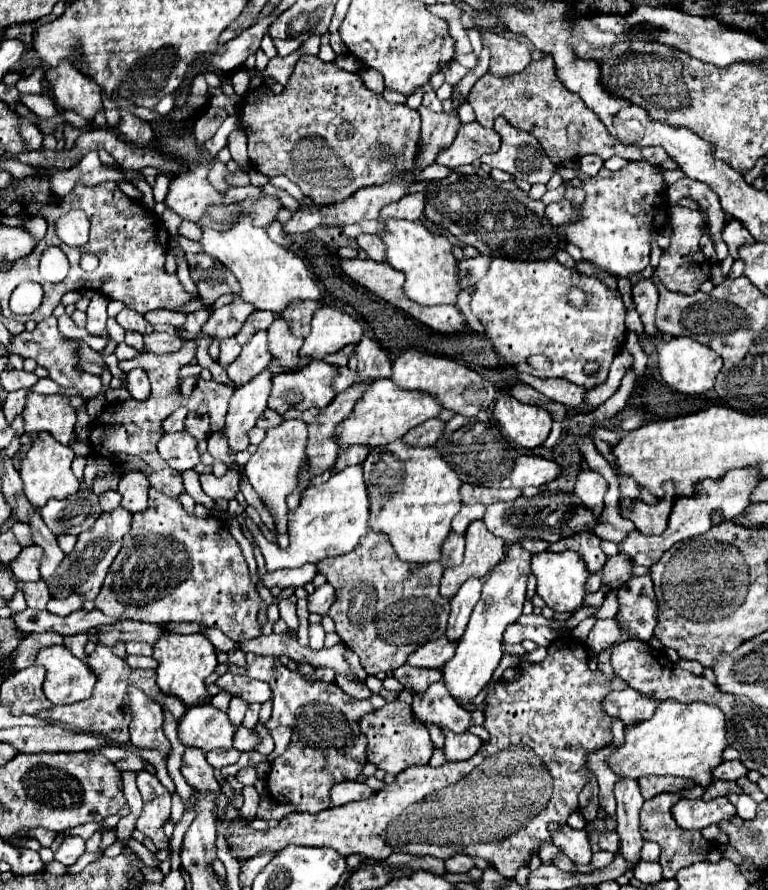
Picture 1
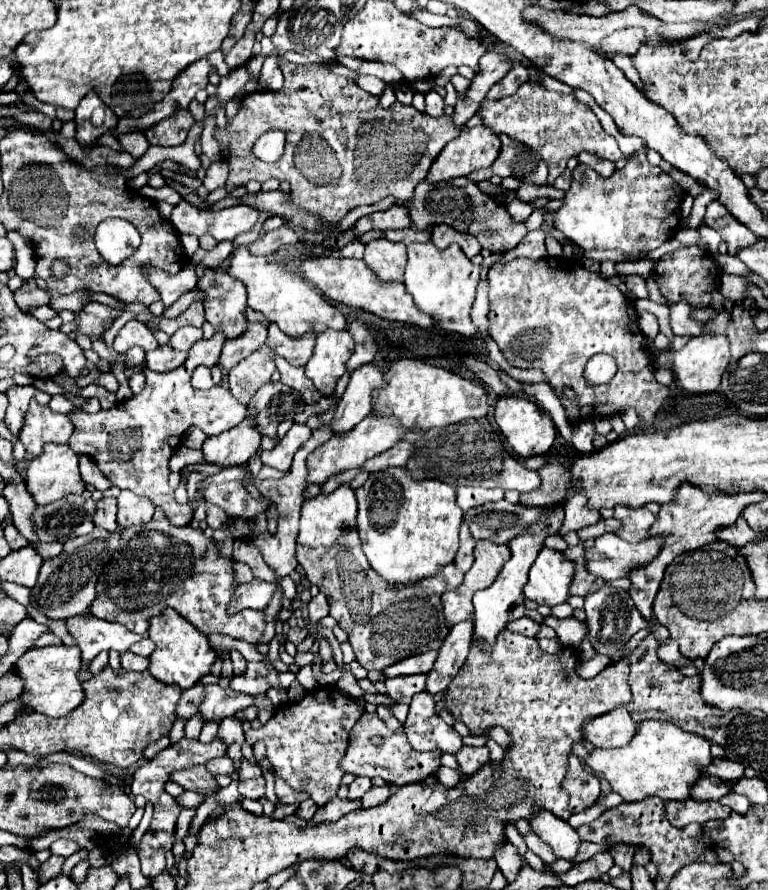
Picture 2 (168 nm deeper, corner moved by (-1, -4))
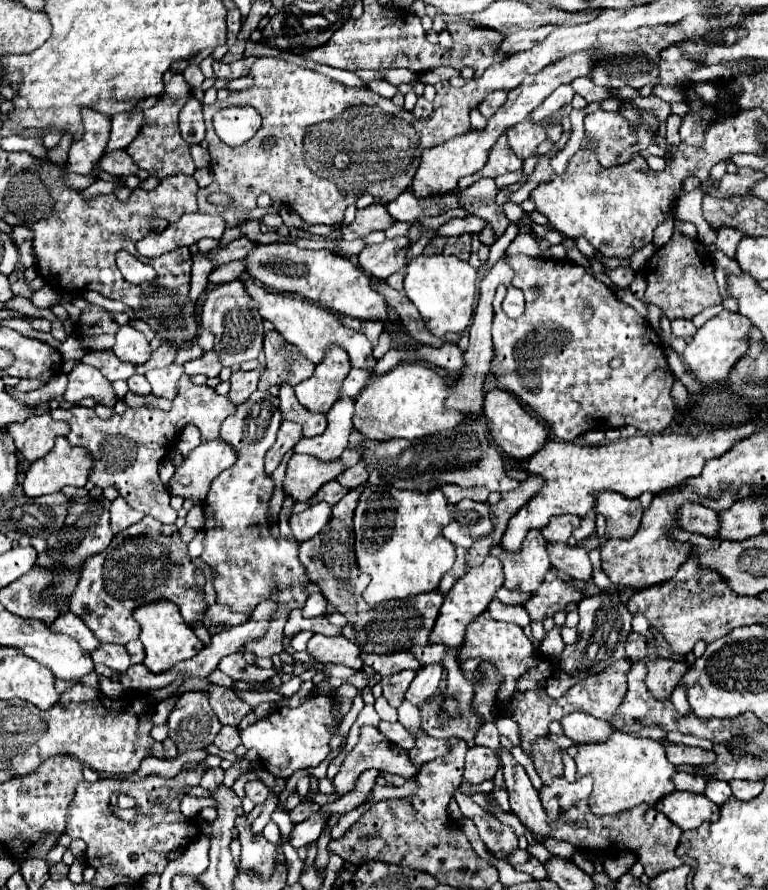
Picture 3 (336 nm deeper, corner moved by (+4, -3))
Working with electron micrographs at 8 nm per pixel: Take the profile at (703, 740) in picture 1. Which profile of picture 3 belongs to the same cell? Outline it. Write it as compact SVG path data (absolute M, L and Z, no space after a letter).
M613 731L607 741L577 745L577 749L577 779L585 775L593 777L589 807L595 815L615 815L641 803L655 805L663 795L675 791L671 783L675 767L665 757L665 741L641 739L633 733Z

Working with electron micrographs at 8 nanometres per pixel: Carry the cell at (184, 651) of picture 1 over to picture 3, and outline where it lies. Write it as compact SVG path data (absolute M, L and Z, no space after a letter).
M159 599L159 601L153 601L153 603L141 605L139 609L135 609L133 617L141 625L139 639L141 639L143 647L145 647L145 661L143 661L143 665L147 669L151 669L153 673L169 671L179 661L191 659L203 649L203 643L197 639L193 629L183 621L183 617L179 613L179 607L175 603L171 603L171 601Z

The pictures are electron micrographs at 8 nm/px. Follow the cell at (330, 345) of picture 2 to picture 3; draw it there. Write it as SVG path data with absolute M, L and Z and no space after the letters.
M329 347L327 349L327 355L325 359L315 367L315 373L313 377L301 381L297 387L295 387L295 397L299 399L299 403L309 409L311 413L329 413L331 405L339 399L339 391L341 391L341 385L347 377L347 373L351 371L351 363L349 363L349 355L341 349L341 347Z

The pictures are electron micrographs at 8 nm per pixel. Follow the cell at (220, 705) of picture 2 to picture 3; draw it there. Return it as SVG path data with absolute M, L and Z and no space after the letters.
M199 691L183 693L177 699L173 711L169 713L165 725L179 753L205 749L207 745L213 743L215 735L221 729L219 719L215 717L209 705L207 693Z

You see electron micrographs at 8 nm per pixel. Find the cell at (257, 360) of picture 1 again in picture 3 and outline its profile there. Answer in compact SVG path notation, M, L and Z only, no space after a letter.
M255 369L255 371L249 371L249 373L243 373L243 371L235 371L229 379L231 383L231 389L229 389L229 401L235 403L235 405L241 405L243 401L249 399L249 395L257 389L257 381L261 377L261 369Z

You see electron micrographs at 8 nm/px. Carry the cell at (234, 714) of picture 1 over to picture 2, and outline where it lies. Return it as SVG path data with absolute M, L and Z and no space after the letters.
M224 718L224 722L220 722L220 730L218 736L226 742L226 744L244 744L244 730L242 724L238 722L238 718Z

